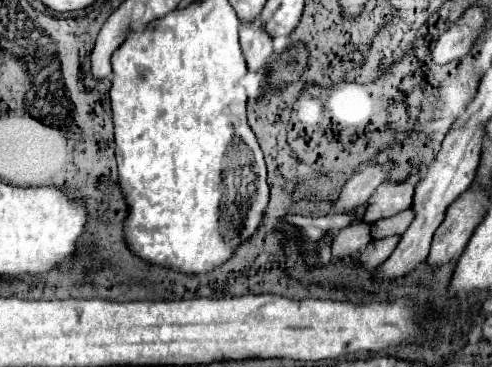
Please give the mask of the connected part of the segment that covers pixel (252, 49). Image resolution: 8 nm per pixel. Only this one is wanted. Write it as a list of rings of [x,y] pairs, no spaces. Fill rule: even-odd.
[[[243,21],[239,27],[239,41],[249,69],[259,69],[273,51],[273,39],[263,29],[261,21]]]

